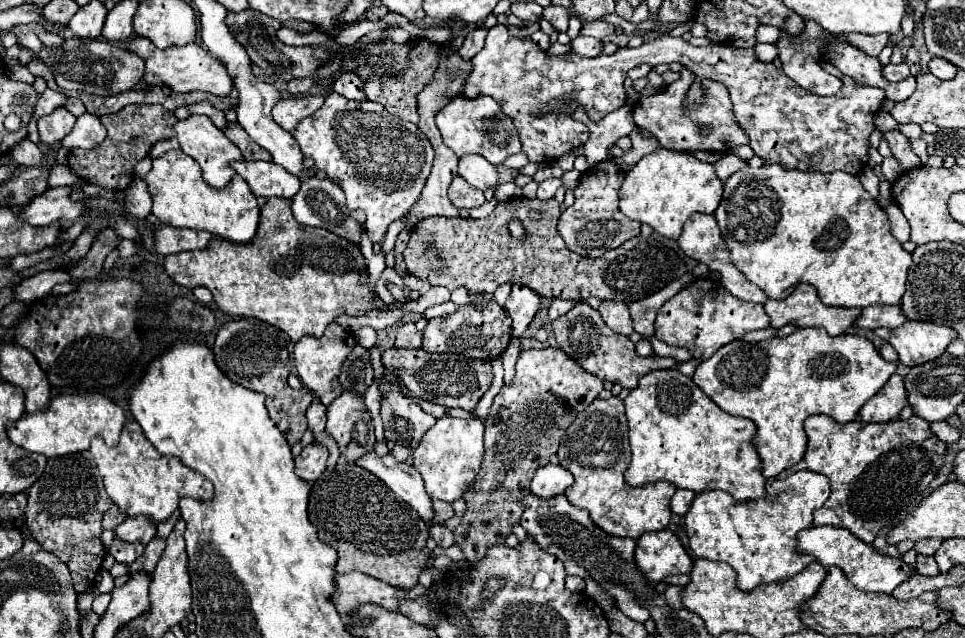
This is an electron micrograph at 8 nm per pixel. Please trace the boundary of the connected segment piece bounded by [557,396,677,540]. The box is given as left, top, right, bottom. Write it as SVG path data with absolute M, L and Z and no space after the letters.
M617 396L609 400L593 400L591 406L565 430L557 456L559 464L575 476L573 486L565 490L569 502L579 508L587 508L591 520L607 534L637 540L647 532L667 528L673 516L671 494L675 494L677 488L663 480L639 488L625 482L625 472L631 462L629 426L625 406Z

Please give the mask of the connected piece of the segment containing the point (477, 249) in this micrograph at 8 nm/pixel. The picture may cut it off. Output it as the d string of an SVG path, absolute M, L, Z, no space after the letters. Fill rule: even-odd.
M515 198L507 202L499 202L497 214L471 220L471 218L425 218L419 222L413 232L411 240L403 252L403 260L409 268L409 274L417 278L427 278L433 286L445 286L455 290L457 286L467 286L469 292L495 292L501 284L525 284L535 290L543 298L563 298L563 300L585 300L589 296L597 296L601 300L621 300L631 304L641 300L657 290L661 284L667 286L669 282L685 276L689 272L685 260L657 238L649 236L635 236L621 244L619 248L599 256L587 258L571 252L561 234L557 232L557 218L559 218L559 204L557 200L529 200L529 198ZM531 210L541 210L541 218L537 222L529 220ZM519 218L523 226L527 226L527 238L515 240L507 234L507 220ZM423 238L433 238L439 254L447 260L447 272L437 274L429 266L423 264Z

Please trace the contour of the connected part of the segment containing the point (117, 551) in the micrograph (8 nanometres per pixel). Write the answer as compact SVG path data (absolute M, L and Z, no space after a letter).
M113 540L113 546L111 546L111 556L121 562L121 564L127 564L131 566L135 562L135 558L139 556L139 546L135 544L127 544L123 540Z

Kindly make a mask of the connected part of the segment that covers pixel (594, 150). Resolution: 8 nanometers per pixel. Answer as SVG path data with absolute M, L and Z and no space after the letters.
M625 104L619 110L607 114L607 118L599 120L597 124L590 122L581 106L575 107L572 111L572 117L585 123L591 130L591 136L585 142L585 158L587 158L587 162L603 162L603 160L607 160L609 146L615 144L619 138L629 136L629 132L635 128L633 118L631 118L631 114L633 114L631 104Z

